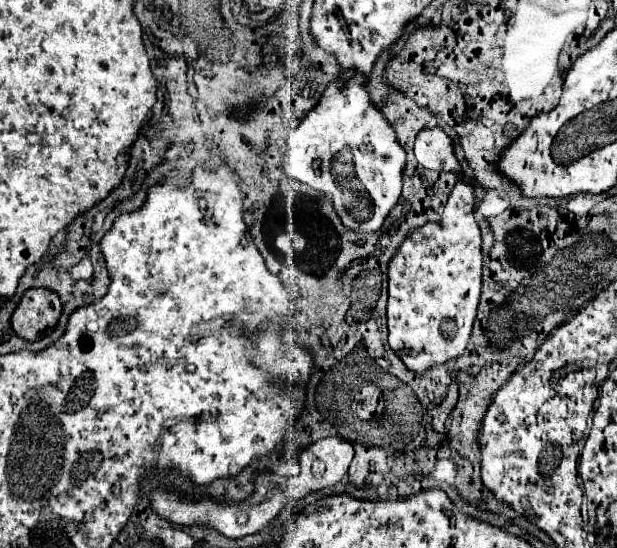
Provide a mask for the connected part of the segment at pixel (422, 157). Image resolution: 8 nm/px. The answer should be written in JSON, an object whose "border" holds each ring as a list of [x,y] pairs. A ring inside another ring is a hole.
{"border":[[[423,128],[415,142],[417,162],[425,168],[441,166],[445,172],[457,172],[459,162],[453,154],[453,140],[441,128]]]}

